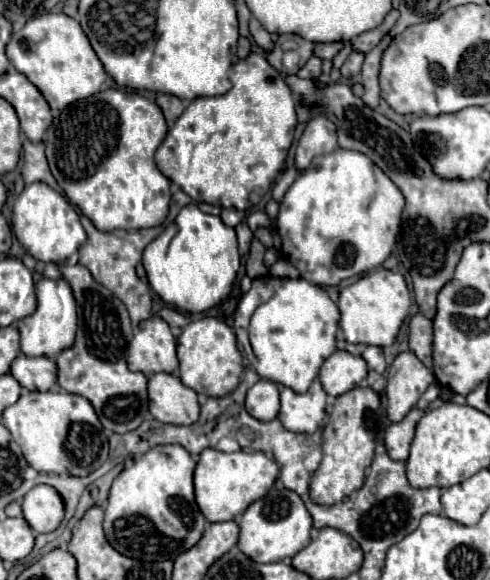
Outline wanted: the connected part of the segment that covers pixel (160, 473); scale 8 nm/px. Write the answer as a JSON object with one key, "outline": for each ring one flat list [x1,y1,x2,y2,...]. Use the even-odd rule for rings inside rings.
{"outline":[[154,446,144,456,134,460,126,466,118,478,114,480,110,494,108,494,108,508,104,516,104,534,110,546,120,554,144,562,160,562,160,560,174,560,178,554,190,550,204,532,206,518,202,516,198,504,194,502,194,474,196,462,182,446]]}

